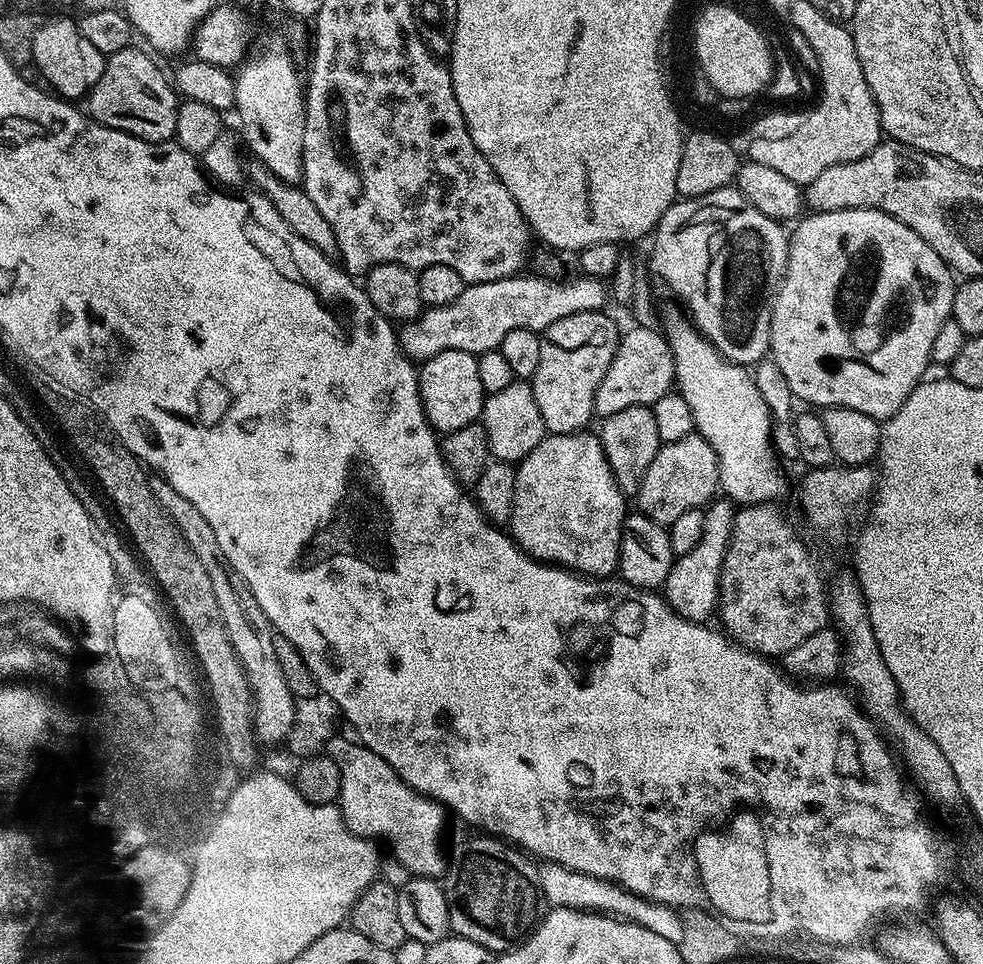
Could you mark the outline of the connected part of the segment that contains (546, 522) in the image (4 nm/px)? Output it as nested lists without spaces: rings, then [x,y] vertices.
[[[581,430],[570,434],[548,434],[526,458],[515,465],[514,510],[510,535],[527,556],[571,568],[581,576],[608,578],[620,567],[620,539],[624,533],[624,500],[626,493],[618,486],[610,470],[599,435]]]

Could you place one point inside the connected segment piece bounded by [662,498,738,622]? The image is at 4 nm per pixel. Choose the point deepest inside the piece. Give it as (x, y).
(692, 589)

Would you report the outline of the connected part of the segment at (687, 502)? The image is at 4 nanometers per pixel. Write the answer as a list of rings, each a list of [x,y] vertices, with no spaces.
[[[698,434],[687,436],[678,442],[661,444],[650,470],[640,483],[639,492],[634,500],[640,503],[639,511],[654,522],[665,526],[672,524],[674,518],[686,514],[686,510],[704,508],[717,495],[720,488],[720,467],[714,452],[714,446]]]

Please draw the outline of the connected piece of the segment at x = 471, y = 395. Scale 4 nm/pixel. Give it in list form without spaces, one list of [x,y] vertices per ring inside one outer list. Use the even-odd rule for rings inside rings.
[[[446,350],[442,354],[434,354],[429,360],[423,361],[419,365],[418,375],[424,413],[428,423],[432,425],[437,433],[443,434],[454,430],[462,430],[462,426],[475,424],[481,419],[486,394],[482,390],[482,381],[478,379],[478,362],[473,353],[463,352],[462,350]]]

